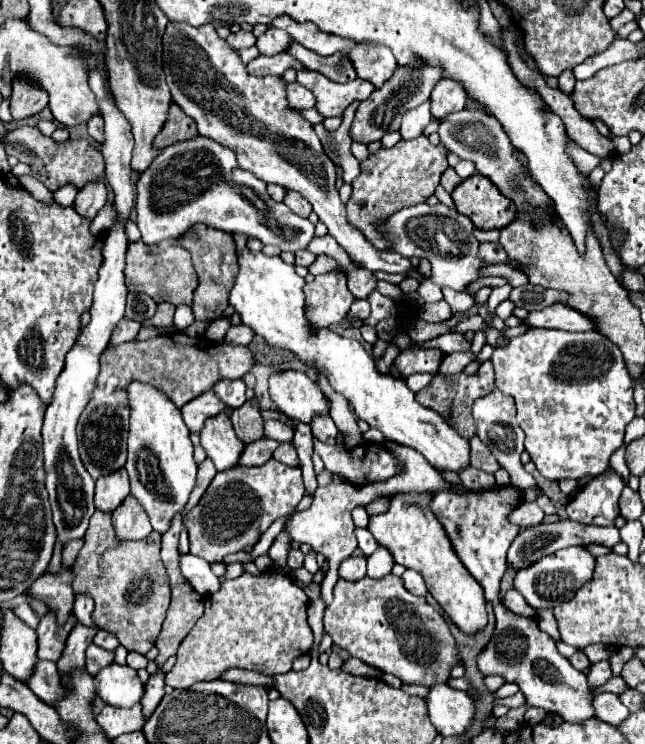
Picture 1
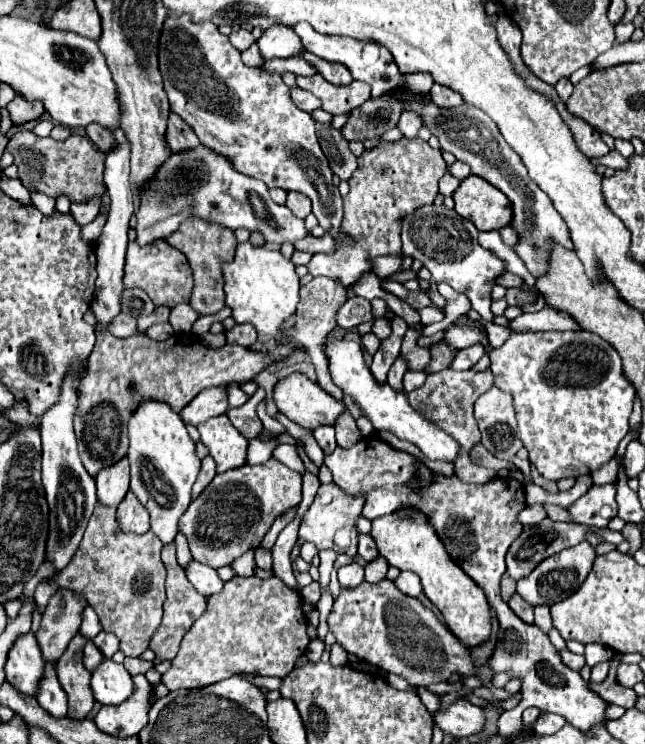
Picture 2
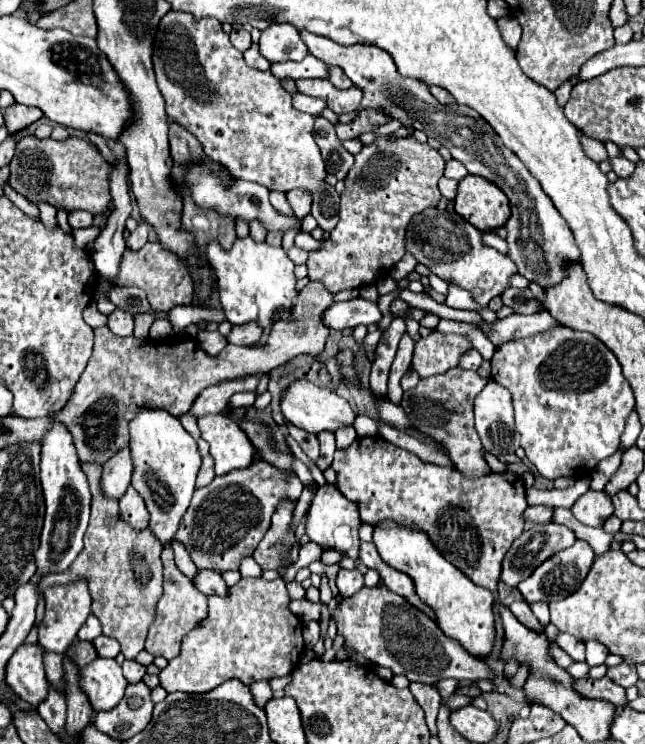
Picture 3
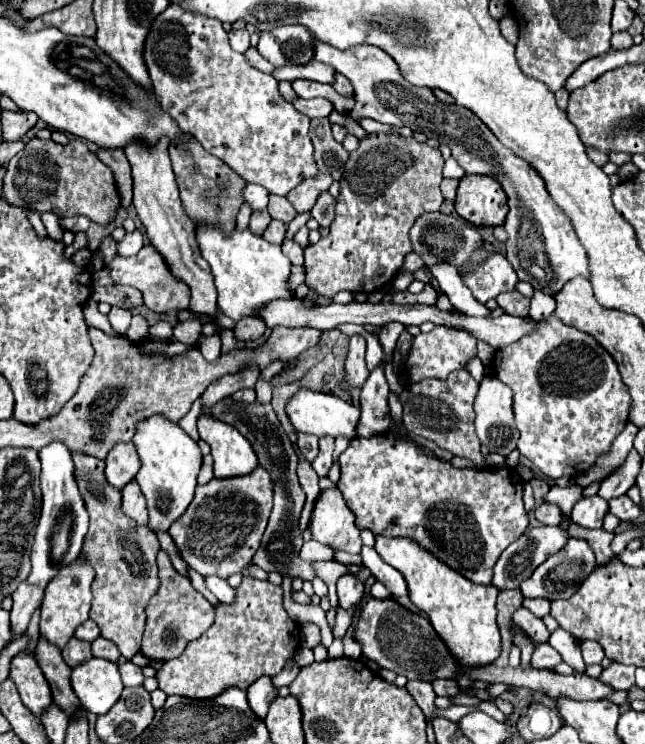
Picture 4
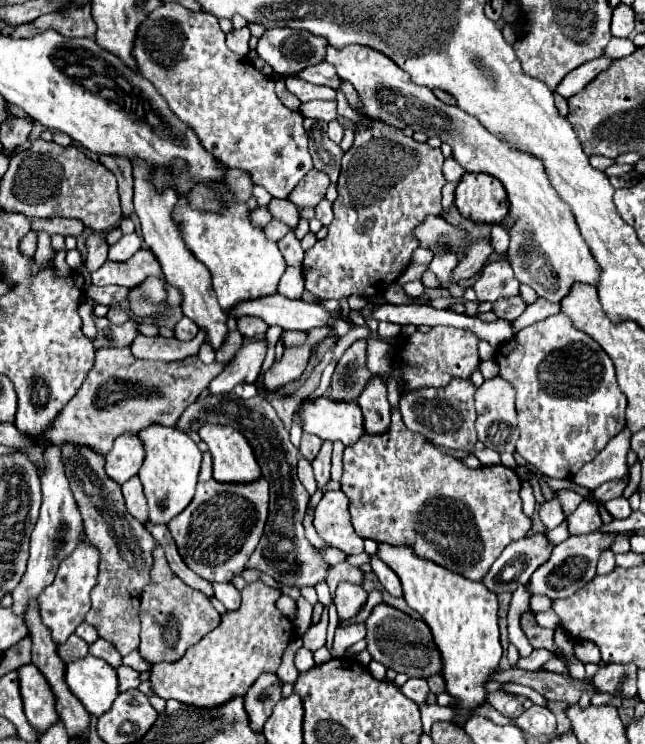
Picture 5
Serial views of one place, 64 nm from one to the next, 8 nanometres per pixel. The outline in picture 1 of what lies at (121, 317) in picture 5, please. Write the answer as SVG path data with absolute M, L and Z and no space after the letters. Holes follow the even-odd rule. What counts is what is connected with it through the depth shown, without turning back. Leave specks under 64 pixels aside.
M122 318L114 332L112 332L112 344L122 344L122 342L128 342L128 340L134 340L136 334L140 330L140 324L134 322L134 320L128 320L128 318Z

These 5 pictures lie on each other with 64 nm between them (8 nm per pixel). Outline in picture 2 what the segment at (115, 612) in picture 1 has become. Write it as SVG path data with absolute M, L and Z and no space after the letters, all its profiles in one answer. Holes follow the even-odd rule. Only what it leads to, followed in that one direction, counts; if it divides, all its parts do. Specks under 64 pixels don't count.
M96 504L72 564L68 564L64 572L58 572L38 584L34 592L38 612L44 612L48 598L56 588L80 590L100 616L102 630L114 634L120 640L120 650L124 656L140 656L148 648L148 640L162 620L166 570L160 560L160 550L162 544L156 540L154 532L140 536L122 532L116 522L116 508Z

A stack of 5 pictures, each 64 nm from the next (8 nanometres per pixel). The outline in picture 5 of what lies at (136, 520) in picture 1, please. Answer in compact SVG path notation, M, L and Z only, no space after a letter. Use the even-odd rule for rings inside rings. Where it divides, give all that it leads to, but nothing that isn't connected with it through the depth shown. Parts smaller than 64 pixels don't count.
M138 476L130 478L128 482L122 484L122 494L126 500L126 508L128 512L138 518L140 522L148 520L148 506L146 506L146 496L142 492L142 482Z

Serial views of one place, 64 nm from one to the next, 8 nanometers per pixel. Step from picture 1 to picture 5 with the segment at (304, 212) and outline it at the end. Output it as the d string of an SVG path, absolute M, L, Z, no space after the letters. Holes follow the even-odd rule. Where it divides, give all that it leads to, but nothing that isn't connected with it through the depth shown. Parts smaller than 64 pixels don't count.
M312 170L308 172L300 184L290 192L290 202L296 204L298 208L314 208L326 194L327 188L330 186L330 180L326 172L322 170Z

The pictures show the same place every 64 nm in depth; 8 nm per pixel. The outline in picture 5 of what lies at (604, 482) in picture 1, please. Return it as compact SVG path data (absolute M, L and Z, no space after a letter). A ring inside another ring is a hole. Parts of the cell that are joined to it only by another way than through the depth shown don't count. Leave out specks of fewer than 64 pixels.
M582 500L582 504L568 516L566 524L568 524L568 532L572 536L596 532L603 525L600 514L598 514L598 506L588 502L588 500Z

